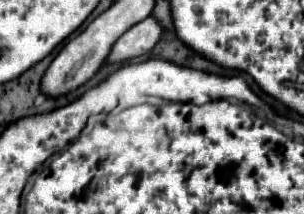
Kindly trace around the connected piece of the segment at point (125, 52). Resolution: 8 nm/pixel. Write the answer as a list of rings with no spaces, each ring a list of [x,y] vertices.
[[[149,16],[149,18],[141,20],[139,24],[135,24],[133,28],[129,28],[115,42],[107,60],[109,62],[123,62],[133,56],[143,56],[161,40],[161,34],[163,34],[163,26],[153,16]]]

